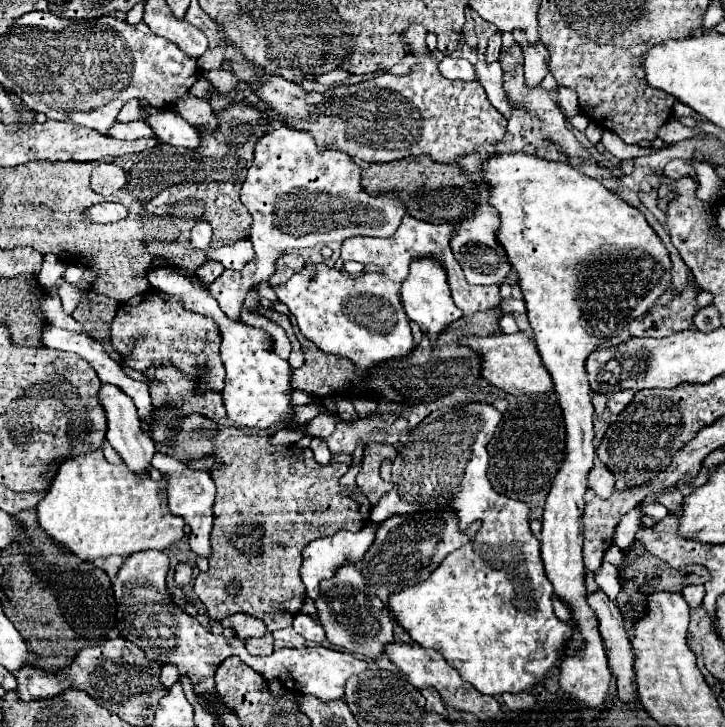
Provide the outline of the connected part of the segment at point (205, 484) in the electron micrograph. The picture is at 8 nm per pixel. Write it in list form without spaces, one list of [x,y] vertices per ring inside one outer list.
[[[155,452],[153,456],[153,468],[167,474],[169,476],[169,488],[167,488],[167,496],[169,496],[169,510],[181,518],[185,518],[185,522],[191,528],[189,534],[189,546],[195,554],[209,558],[211,548],[209,548],[209,534],[211,534],[211,526],[213,526],[213,502],[215,502],[215,482],[213,478],[207,474],[211,472],[211,466],[215,466],[215,454],[207,454],[199,460],[191,460],[185,462],[187,468],[183,468],[183,464],[175,458],[171,458],[165,452]]]

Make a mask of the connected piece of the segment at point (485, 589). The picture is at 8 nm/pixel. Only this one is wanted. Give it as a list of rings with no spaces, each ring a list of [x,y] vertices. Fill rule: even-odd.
[[[471,402],[471,404],[431,412],[425,420],[421,420],[415,428],[411,428],[399,438],[399,448],[397,448],[397,458],[393,462],[393,478],[391,478],[395,486],[379,500],[379,506],[371,510],[369,516],[371,522],[359,532],[341,530],[331,538],[319,538],[311,542],[303,550],[303,566],[301,566],[301,580],[307,588],[307,596],[319,598],[319,582],[331,578],[339,566],[345,566],[347,562],[353,564],[363,560],[363,554],[371,548],[371,542],[375,540],[377,526],[393,514],[427,510],[427,506],[451,506],[457,512],[459,522],[481,520],[483,526],[469,542],[469,546],[451,552],[439,564],[435,574],[431,574],[425,582],[394,593],[389,598],[389,608],[391,614],[395,614],[395,620],[411,634],[411,638],[419,646],[441,652],[443,658],[461,674],[465,682],[473,684],[479,692],[489,696],[497,696],[505,692],[521,694],[531,690],[541,678],[545,678],[551,672],[551,668],[555,668],[565,658],[567,642],[577,630],[573,622],[561,622],[553,612],[553,604],[551,604],[553,586],[543,572],[541,542],[533,536],[529,528],[529,506],[525,502],[495,492],[487,478],[487,466],[489,466],[487,442],[491,440],[497,422],[501,422],[501,412],[495,410],[491,404],[483,404],[483,402]]]

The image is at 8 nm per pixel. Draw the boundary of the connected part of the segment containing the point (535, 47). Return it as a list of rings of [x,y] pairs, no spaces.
[[[515,30],[513,36],[515,36],[517,44],[521,44],[521,48],[523,48],[523,56],[525,56],[525,82],[527,82],[527,86],[539,86],[539,82],[549,72],[549,68],[547,68],[547,62],[549,62],[547,48],[541,42],[539,44],[529,44],[521,30]]]

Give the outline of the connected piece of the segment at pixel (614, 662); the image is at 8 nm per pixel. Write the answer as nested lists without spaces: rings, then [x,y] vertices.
[[[597,590],[587,596],[587,604],[597,616],[599,632],[607,648],[611,672],[617,676],[617,690],[623,702],[635,702],[635,686],[633,686],[633,650],[627,638],[627,630],[623,626],[623,616],[617,604],[603,592]]]

